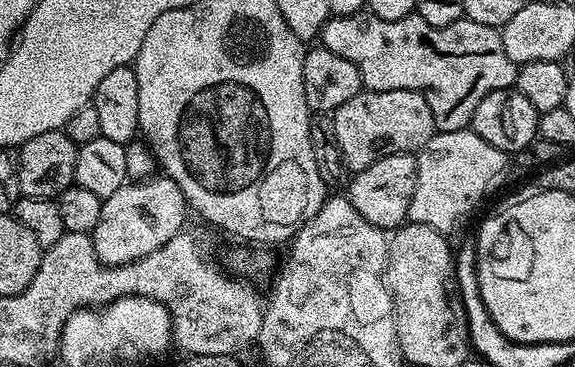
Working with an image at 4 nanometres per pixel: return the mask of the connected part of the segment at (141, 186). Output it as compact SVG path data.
M152 175L146 179L131 179L113 195L103 198L101 219L91 234L93 251L105 265L124 265L130 261L165 247L173 235L184 232L183 220L189 214L189 206L181 187L166 175Z

